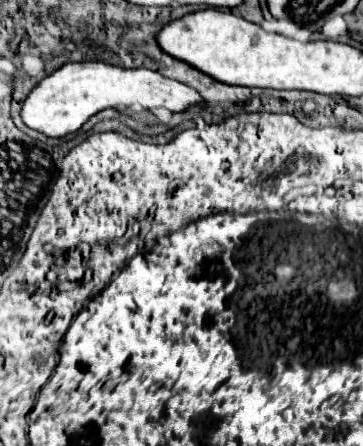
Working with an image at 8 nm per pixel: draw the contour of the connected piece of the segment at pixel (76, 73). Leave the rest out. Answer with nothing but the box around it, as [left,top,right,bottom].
[21,62,203,138]

